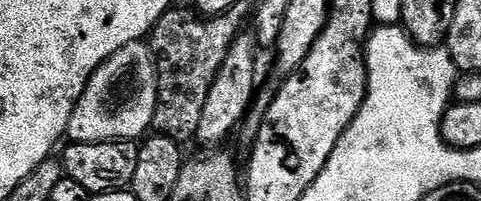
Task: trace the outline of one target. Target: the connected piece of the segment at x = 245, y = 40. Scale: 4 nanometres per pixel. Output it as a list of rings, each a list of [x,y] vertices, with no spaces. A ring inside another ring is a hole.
[[[241,31],[232,40],[232,46],[226,51],[226,59],[222,59],[222,67],[218,67],[218,71],[214,75],[214,83],[210,83],[206,104],[202,107],[202,120],[198,123],[198,131],[195,135],[195,140],[204,144],[201,146],[223,146],[228,133],[235,134],[237,132],[258,88],[256,52],[258,52],[258,46],[256,38],[251,32]]]

